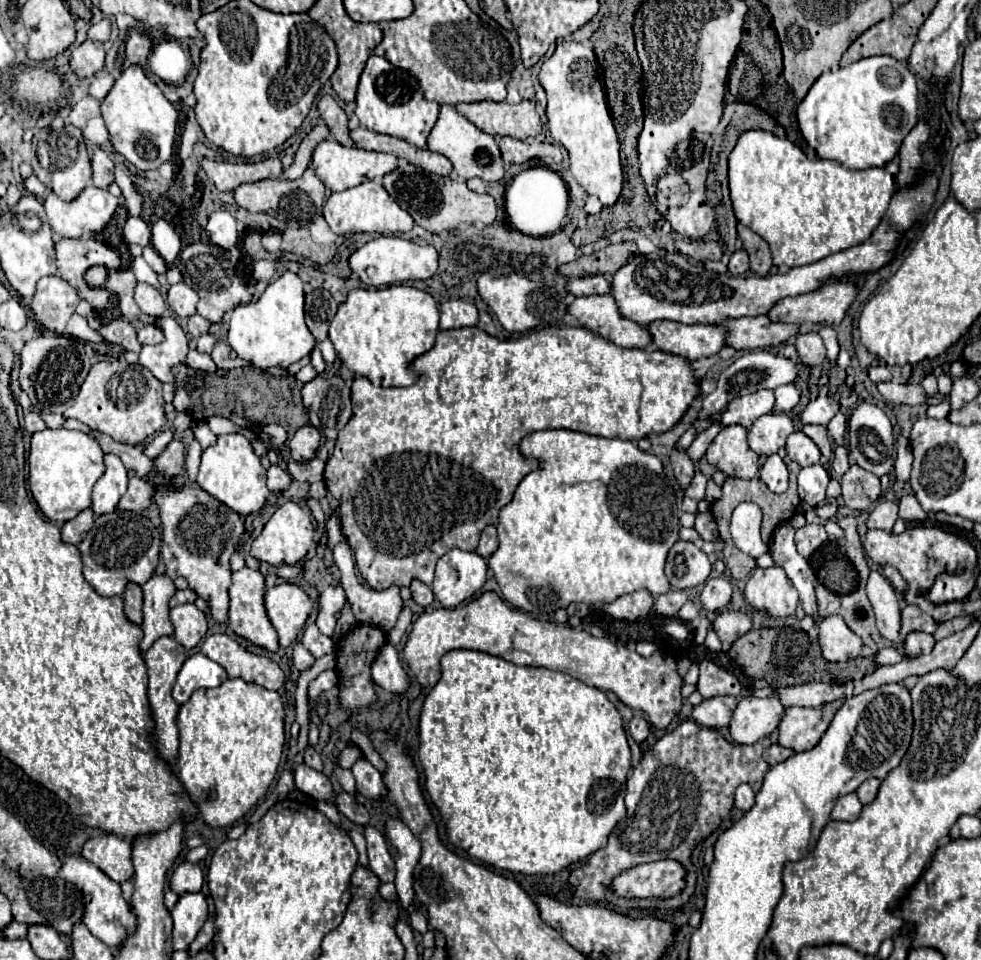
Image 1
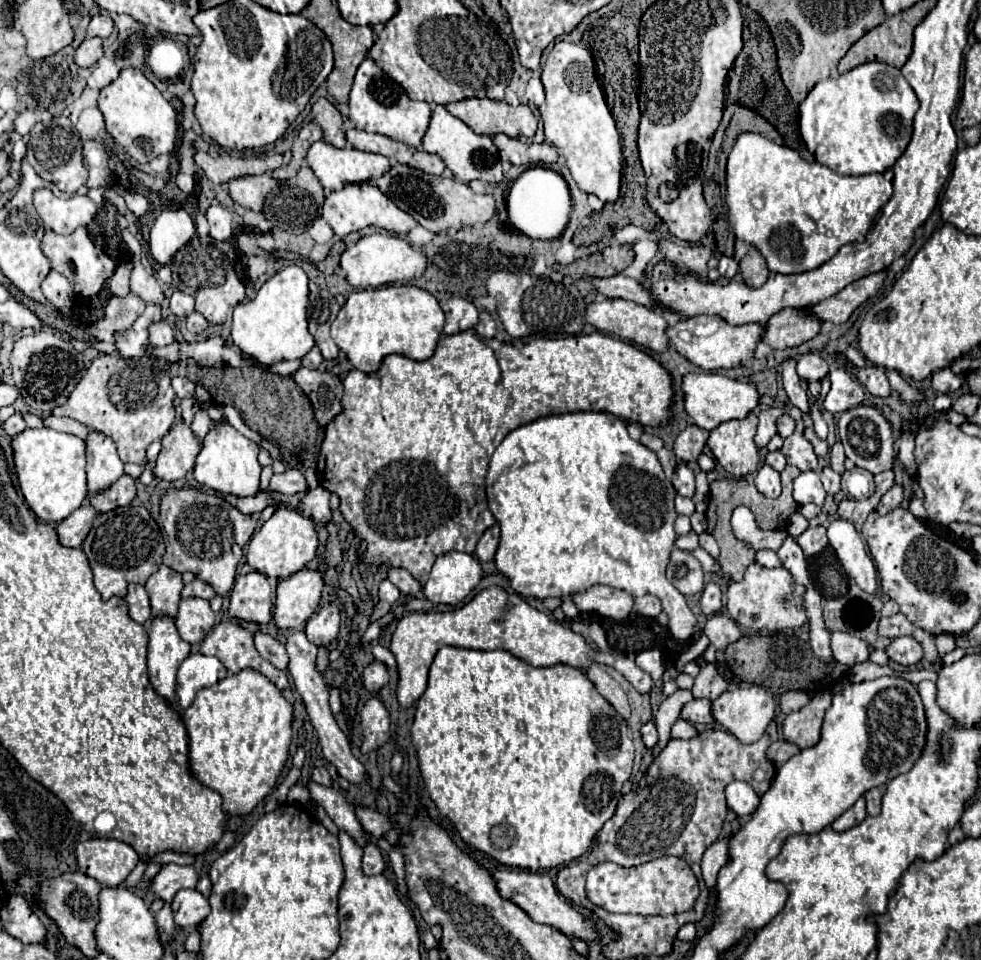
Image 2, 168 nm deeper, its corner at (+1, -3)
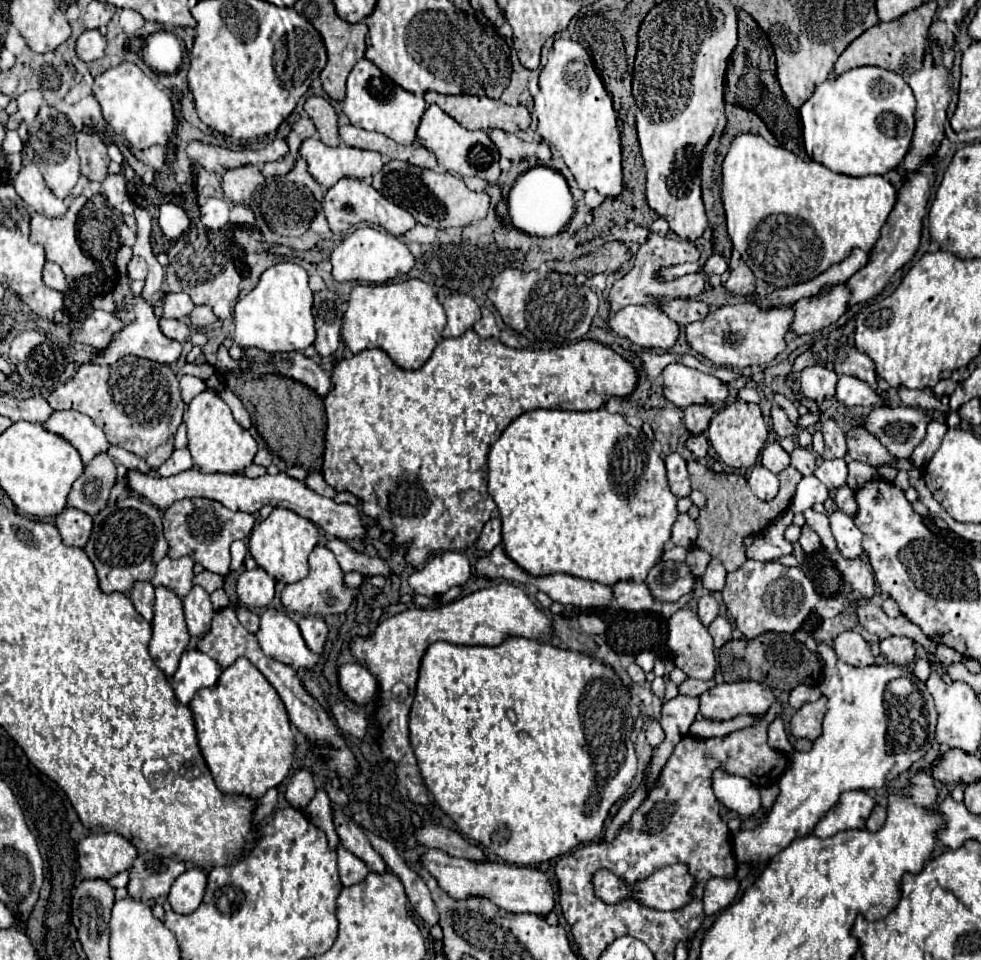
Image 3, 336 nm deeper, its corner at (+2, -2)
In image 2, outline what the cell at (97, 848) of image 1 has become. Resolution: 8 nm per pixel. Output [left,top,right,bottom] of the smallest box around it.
[77,838,139,886]

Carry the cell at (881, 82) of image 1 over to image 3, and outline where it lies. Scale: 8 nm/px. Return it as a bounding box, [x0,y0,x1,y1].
[800,65,916,177]

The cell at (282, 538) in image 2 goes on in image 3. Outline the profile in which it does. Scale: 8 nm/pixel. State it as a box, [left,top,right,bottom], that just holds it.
[248,507,320,583]

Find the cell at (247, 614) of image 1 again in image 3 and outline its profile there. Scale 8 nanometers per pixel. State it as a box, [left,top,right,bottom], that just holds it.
[236,567,274,609]

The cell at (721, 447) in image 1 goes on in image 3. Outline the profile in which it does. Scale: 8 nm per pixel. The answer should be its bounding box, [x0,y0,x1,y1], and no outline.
[708,401,766,469]

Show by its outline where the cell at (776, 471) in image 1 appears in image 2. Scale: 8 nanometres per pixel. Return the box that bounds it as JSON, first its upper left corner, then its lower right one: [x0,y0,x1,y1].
[755,464,781,498]

